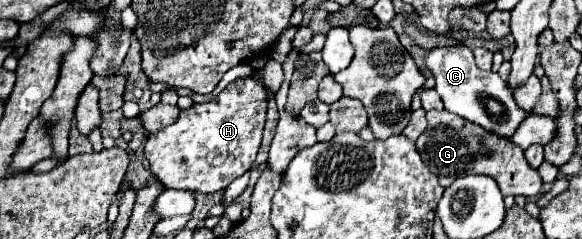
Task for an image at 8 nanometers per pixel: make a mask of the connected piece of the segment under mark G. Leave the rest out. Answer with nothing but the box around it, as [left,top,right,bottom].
[417,110,543,198]

